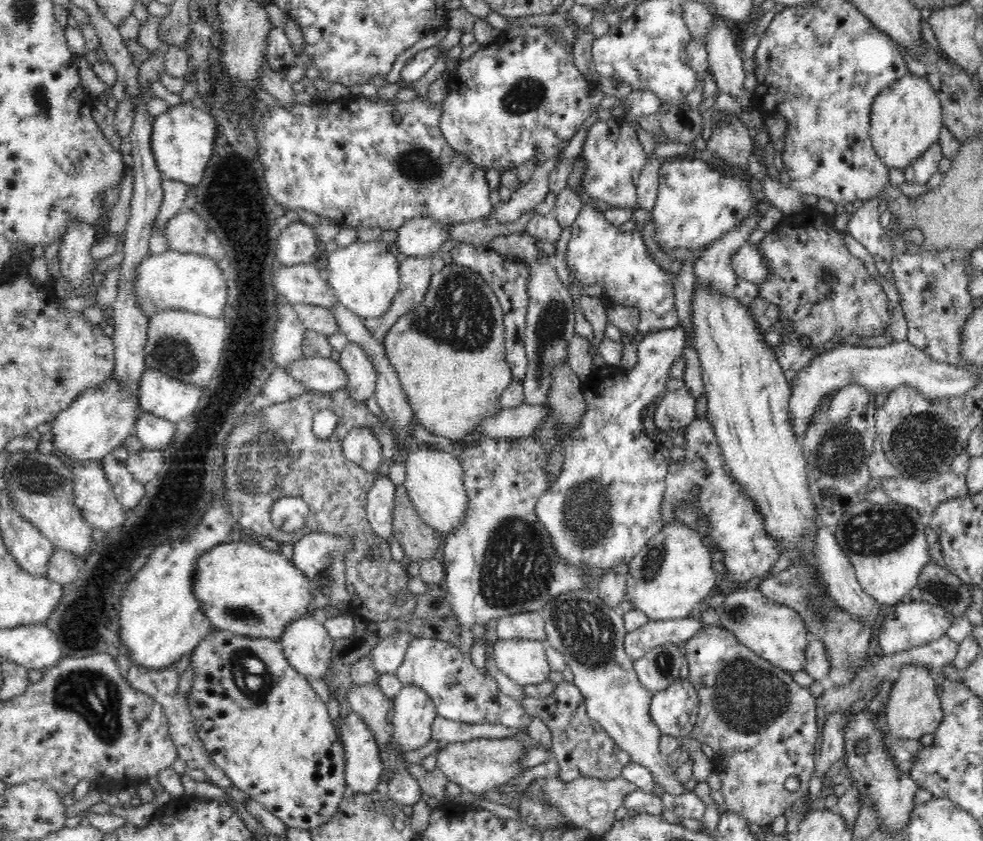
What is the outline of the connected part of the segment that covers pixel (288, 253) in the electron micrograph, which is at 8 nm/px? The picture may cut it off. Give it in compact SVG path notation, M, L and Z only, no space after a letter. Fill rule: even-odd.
M299 220L286 225L275 242L275 258L282 265L314 262L320 237L311 226Z

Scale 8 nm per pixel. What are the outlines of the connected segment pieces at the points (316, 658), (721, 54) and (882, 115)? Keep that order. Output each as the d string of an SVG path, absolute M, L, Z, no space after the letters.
M312 615L291 620L279 640L284 656L300 674L321 679L327 673L335 640Z
M715 15L705 38L709 72L713 73L718 91L738 96L744 90L744 64L738 52L731 25Z
M911 74L883 88L874 98L869 135L876 154L889 170L904 170L937 142L943 127L942 111L942 103L928 81Z

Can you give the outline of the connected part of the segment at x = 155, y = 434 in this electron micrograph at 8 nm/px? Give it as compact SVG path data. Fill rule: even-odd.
M151 413L137 415L135 430L143 448L160 450L166 448L176 432L176 423Z

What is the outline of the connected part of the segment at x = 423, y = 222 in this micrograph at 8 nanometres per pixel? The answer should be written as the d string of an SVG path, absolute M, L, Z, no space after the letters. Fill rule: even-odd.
M418 216L397 228L395 244L407 257L436 255L440 245L451 239L445 227L446 224L436 222L431 216Z

